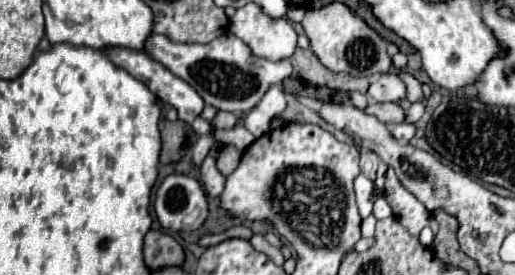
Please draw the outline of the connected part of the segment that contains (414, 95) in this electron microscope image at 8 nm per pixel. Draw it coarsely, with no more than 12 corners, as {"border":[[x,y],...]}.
{"border":[[400,73],[408,87],[408,101],[426,103],[422,85],[412,75]]}

